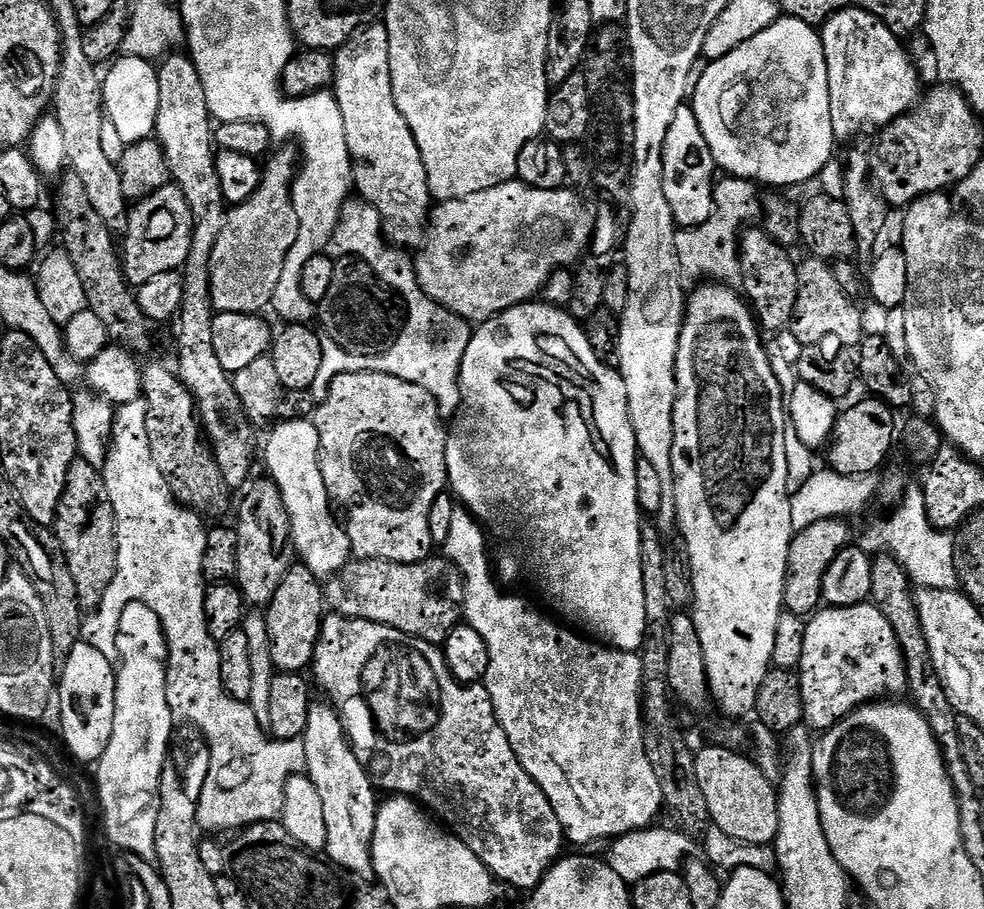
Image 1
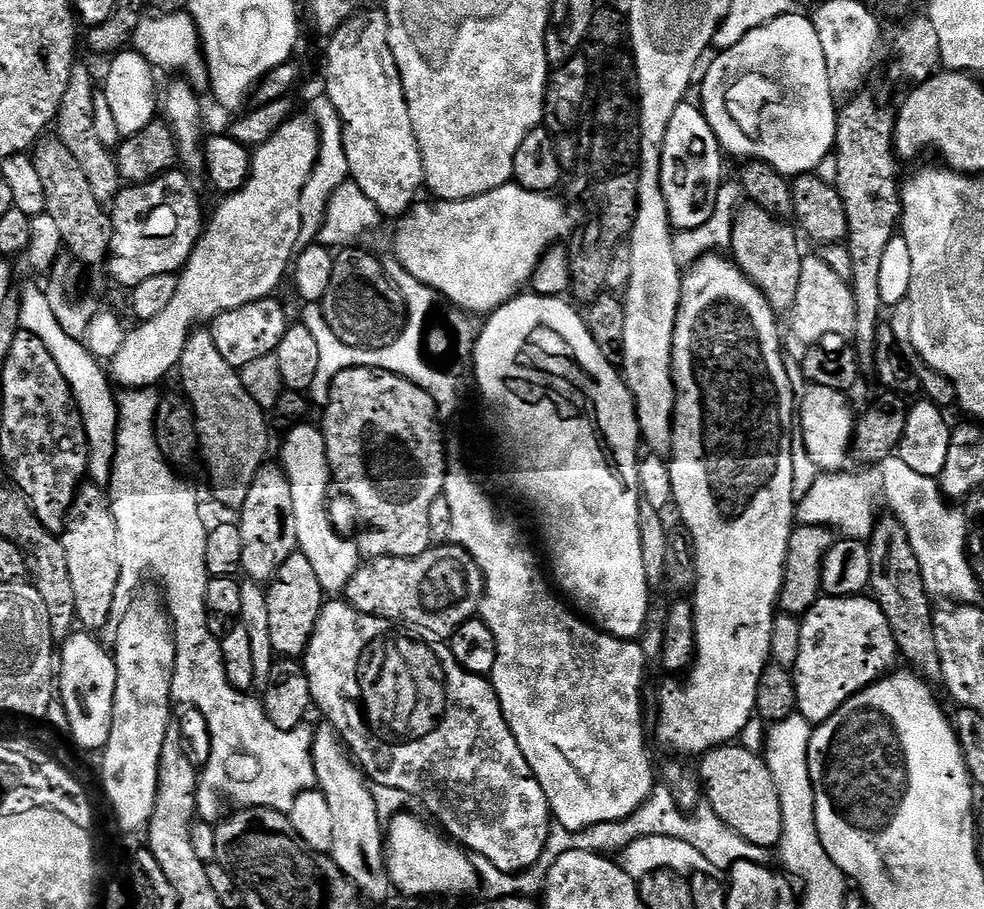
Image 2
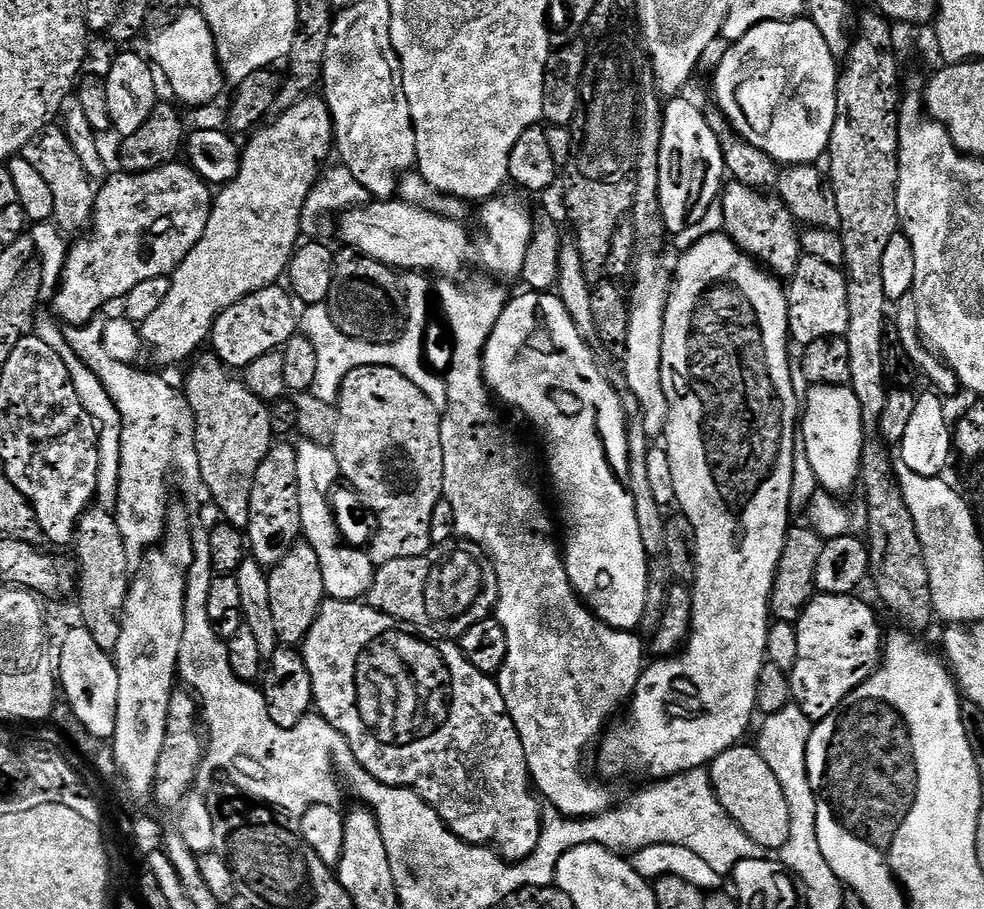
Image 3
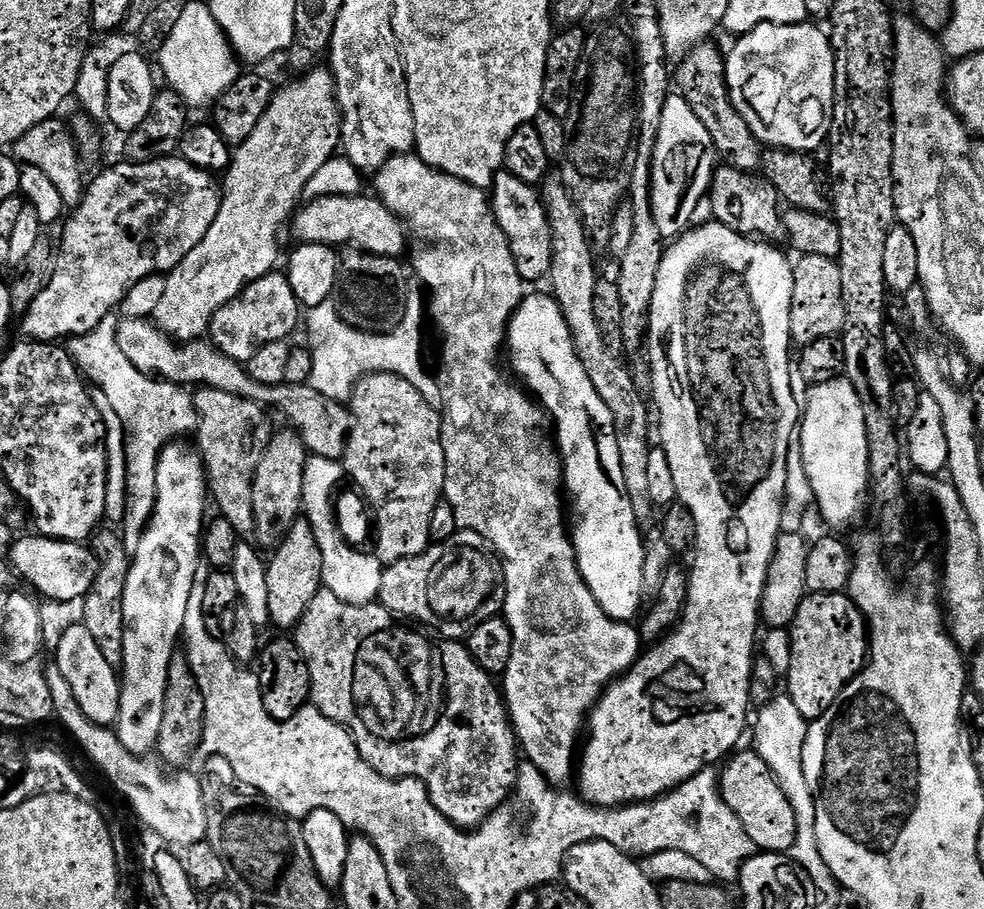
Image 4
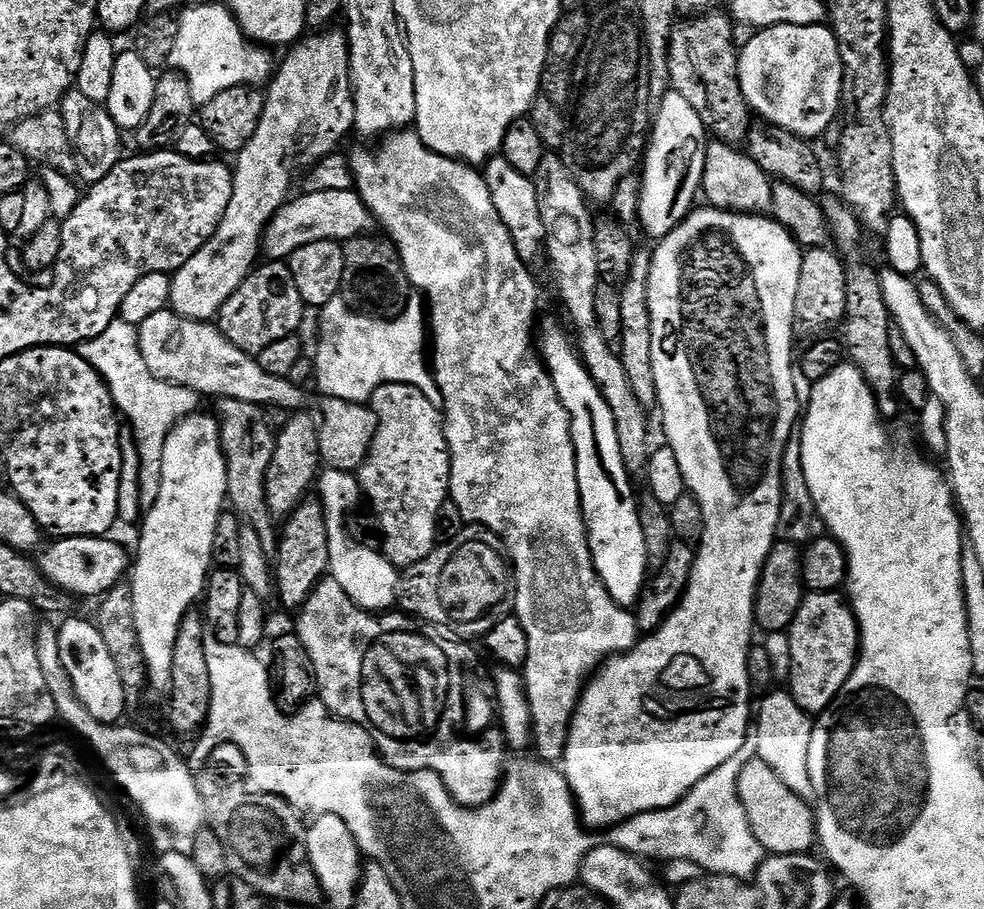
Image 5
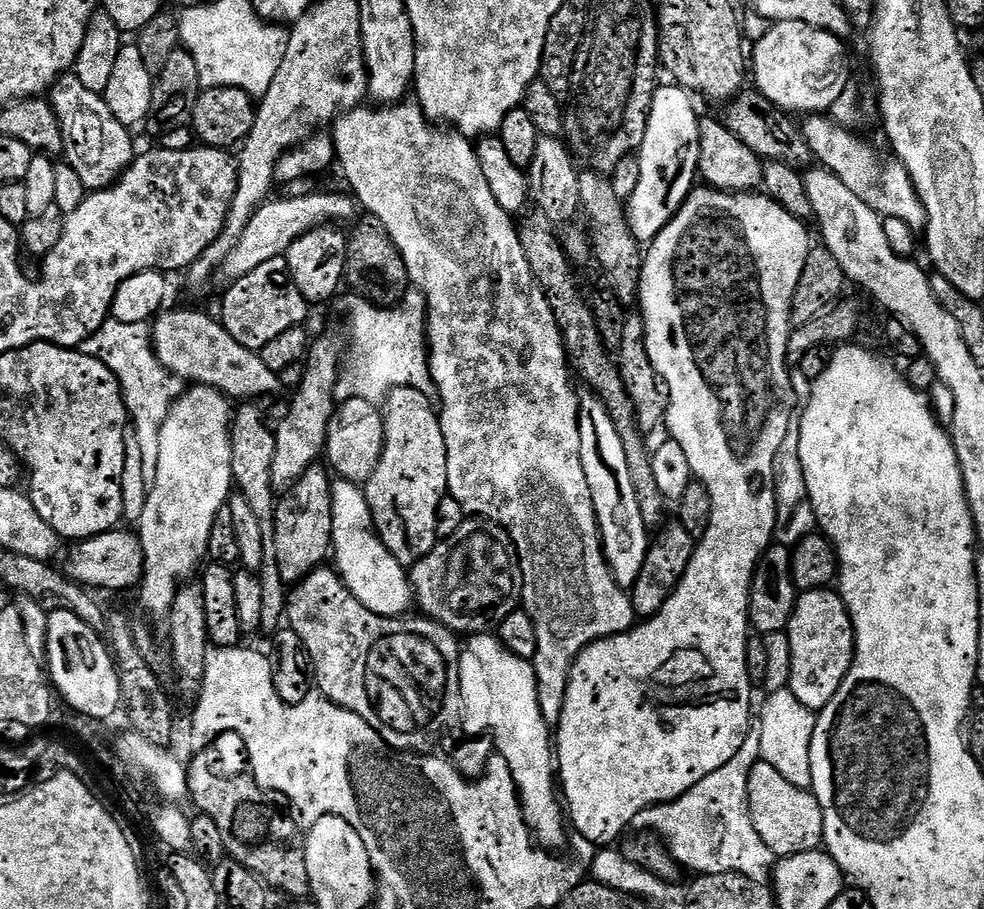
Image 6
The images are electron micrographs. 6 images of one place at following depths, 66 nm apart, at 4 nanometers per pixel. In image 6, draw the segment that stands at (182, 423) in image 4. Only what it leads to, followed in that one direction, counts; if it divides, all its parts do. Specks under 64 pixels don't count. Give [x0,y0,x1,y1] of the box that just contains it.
[82,319,185,485]

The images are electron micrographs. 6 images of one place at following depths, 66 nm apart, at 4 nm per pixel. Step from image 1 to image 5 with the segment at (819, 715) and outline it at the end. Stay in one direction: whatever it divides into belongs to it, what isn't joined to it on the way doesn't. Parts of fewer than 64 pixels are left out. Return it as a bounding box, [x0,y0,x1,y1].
[788,591,860,713]

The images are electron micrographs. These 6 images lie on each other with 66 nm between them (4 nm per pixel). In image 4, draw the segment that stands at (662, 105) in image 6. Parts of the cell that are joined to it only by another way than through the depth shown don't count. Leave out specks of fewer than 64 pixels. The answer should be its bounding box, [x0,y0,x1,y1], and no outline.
[652,94,718,238]

